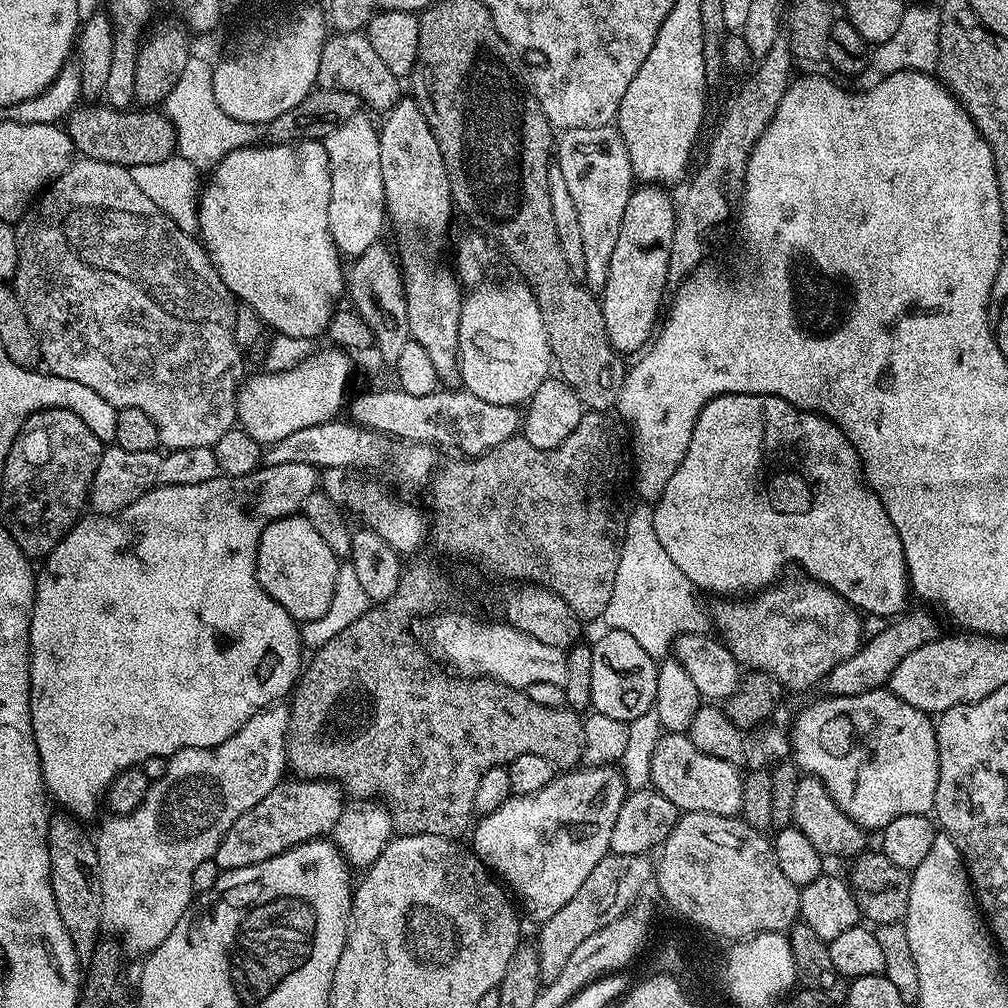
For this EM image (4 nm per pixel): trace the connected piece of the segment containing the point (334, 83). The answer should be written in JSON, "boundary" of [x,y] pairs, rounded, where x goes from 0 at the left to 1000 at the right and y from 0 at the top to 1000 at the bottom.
{"boundary":[[[333,32],[326,35],[319,46],[319,58],[315,58],[314,84],[321,89],[333,88],[351,93],[362,104],[376,113],[383,113],[399,97],[398,76],[387,69],[375,58],[371,46],[367,46],[361,32]]]}

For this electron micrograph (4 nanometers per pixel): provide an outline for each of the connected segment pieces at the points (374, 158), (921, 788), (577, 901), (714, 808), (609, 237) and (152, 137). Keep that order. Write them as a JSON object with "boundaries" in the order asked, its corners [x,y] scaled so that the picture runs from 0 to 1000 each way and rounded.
{"boundaries":[[[[354,113],[339,121],[319,142],[327,165],[327,232],[338,255],[352,256],[378,237],[377,228],[383,223],[377,133],[372,122]]],[[[915,708],[915,716],[911,718],[909,726],[913,730],[788,730],[788,757],[795,767],[803,770],[811,770],[817,777],[819,784],[823,784],[823,792],[831,796],[831,800],[847,815],[851,815],[858,823],[876,823],[887,812],[895,808],[911,808],[912,810],[924,807],[929,796],[929,781],[931,780],[931,736],[929,735],[929,719],[926,711]]],[[[604,847],[585,863],[585,868],[581,870],[581,875],[573,879],[573,887],[554,903],[546,912],[539,914],[535,918],[536,926],[530,930],[530,936],[534,942],[536,951],[536,970],[543,974],[554,970],[558,966],[562,954],[565,954],[565,946],[581,935],[587,927],[593,927],[605,915],[619,908],[628,900],[627,897],[639,885],[639,880],[645,877],[649,869],[648,854],[643,854],[642,848],[622,849],[621,847]]],[[[660,727],[652,736],[645,756],[646,781],[664,792],[676,806],[730,810],[735,802],[738,776],[733,763],[722,756],[698,749],[682,727]]],[[[610,126],[564,127],[557,130],[551,140],[550,161],[558,169],[558,177],[562,177],[562,185],[573,208],[581,255],[578,281],[584,287],[597,288],[605,272],[605,252],[609,252],[609,243],[613,241],[617,212],[621,212],[621,200],[629,189],[625,153]]],[[[72,107],[65,116],[65,130],[71,138],[72,148],[82,158],[116,163],[128,169],[133,165],[149,165],[153,161],[167,159],[175,151],[175,132],[171,130],[170,123],[156,110],[135,110],[137,111],[123,111],[118,115],[111,107]]]]}

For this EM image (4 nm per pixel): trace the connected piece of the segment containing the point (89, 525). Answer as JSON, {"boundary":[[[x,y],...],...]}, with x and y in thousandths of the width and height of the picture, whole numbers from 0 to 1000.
{"boundary":[[[288,458],[280,464],[264,464],[258,462],[249,471],[215,474],[208,478],[200,478],[196,482],[169,482],[168,480],[155,482],[141,494],[137,494],[137,498],[133,498],[125,507],[114,512],[87,510],[76,516],[74,522],[62,534],[62,538],[58,538],[58,542],[54,542],[52,549],[44,553],[42,559],[39,561],[38,570],[36,571],[36,592],[34,593],[32,612],[30,613],[30,621],[28,622],[28,668],[30,669],[30,677],[32,678],[30,681],[30,712],[32,713],[34,736],[38,740],[38,752],[40,753],[42,768],[44,769],[44,781],[49,791],[53,795],[57,794],[63,801],[61,803],[66,809],[80,815],[93,813],[95,805],[101,802],[101,791],[106,787],[107,782],[117,768],[121,768],[127,762],[140,760],[147,752],[157,752],[158,750],[166,752],[172,750],[179,742],[211,742],[212,740],[216,740],[220,736],[224,736],[224,732],[231,730],[248,712],[252,712],[252,708],[256,708],[264,702],[271,701],[275,696],[281,695],[278,693],[282,689],[283,693],[293,684],[300,670],[300,655],[298,659],[298,647],[300,648],[298,624],[295,616],[290,614],[287,607],[276,597],[272,597],[272,593],[268,593],[268,589],[264,589],[264,585],[256,577],[256,573],[254,572],[254,551],[256,550],[256,538],[260,534],[264,522],[268,522],[279,512],[295,511],[301,505],[302,499],[308,494],[310,488],[314,487],[314,484],[314,465],[309,464],[307,460],[301,460],[300,458]]]}

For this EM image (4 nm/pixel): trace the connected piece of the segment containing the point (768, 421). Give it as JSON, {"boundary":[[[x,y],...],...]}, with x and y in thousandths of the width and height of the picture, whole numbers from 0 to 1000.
{"boundary":[[[710,393],[699,403],[692,419],[688,423],[688,431],[685,435],[685,442],[665,478],[661,478],[661,486],[654,489],[652,500],[649,500],[647,517],[653,530],[653,538],[657,538],[657,546],[665,550],[669,562],[681,569],[688,584],[698,587],[711,587],[714,591],[722,591],[725,587],[753,588],[763,581],[769,580],[774,566],[781,560],[795,560],[803,567],[811,580],[830,587],[841,599],[854,608],[889,613],[898,606],[897,598],[903,595],[901,578],[901,563],[897,557],[895,534],[891,534],[891,526],[887,526],[887,518],[883,518],[883,510],[879,510],[879,502],[871,494],[871,490],[857,474],[857,465],[853,463],[853,455],[845,445],[844,438],[837,434],[837,429],[824,417],[809,409],[800,409],[789,405],[771,393]]]}

